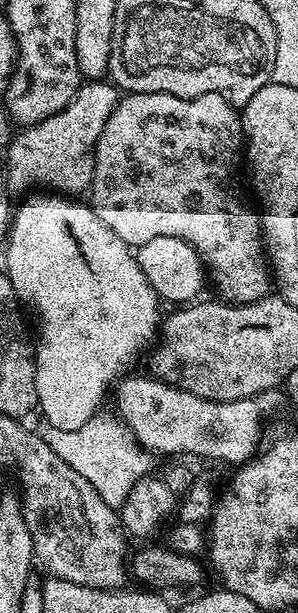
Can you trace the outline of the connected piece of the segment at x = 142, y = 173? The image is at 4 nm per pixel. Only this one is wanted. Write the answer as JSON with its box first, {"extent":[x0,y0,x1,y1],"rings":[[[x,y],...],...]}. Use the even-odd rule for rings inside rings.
{"extent":[87,92,271,305],"rings":[[[131,92],[118,99],[117,108],[111,114],[111,118],[107,118],[107,122],[103,126],[103,134],[99,134],[97,149],[93,152],[93,182],[89,186],[87,200],[93,213],[103,222],[107,222],[107,226],[111,226],[111,230],[115,230],[115,234],[119,234],[119,238],[123,238],[123,242],[127,242],[131,246],[146,244],[156,236],[174,236],[185,240],[208,261],[212,271],[214,268],[218,272],[217,280],[221,283],[222,290],[225,291],[224,299],[226,301],[236,305],[250,304],[270,295],[271,264],[267,259],[267,245],[263,239],[258,209],[252,203],[249,205],[245,201],[245,192],[241,189],[240,182],[237,181],[237,155],[240,152],[242,155],[243,133],[238,109],[225,101],[219,94],[188,97],[167,94],[166,92]]]}

